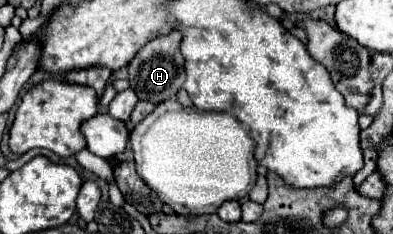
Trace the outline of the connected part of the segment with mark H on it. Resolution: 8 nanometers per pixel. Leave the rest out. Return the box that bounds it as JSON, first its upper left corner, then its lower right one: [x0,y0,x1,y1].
[129,32,185,104]

